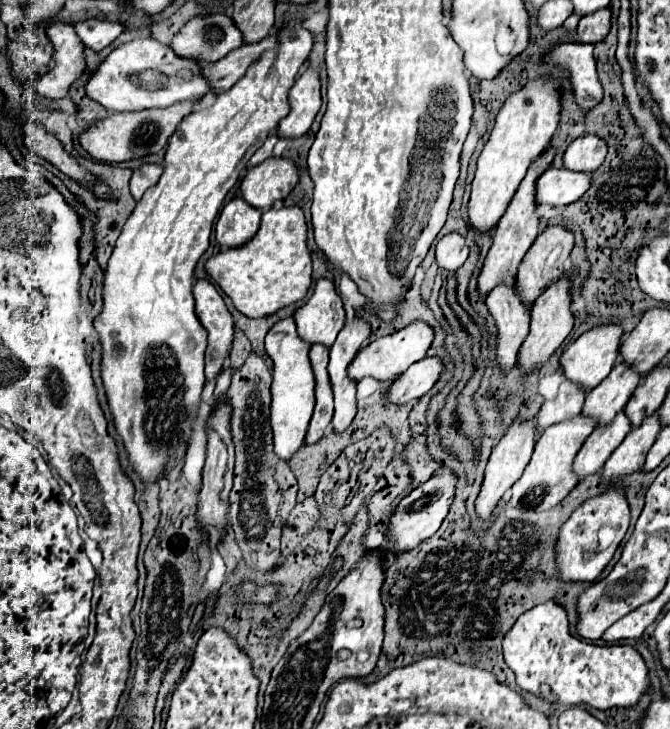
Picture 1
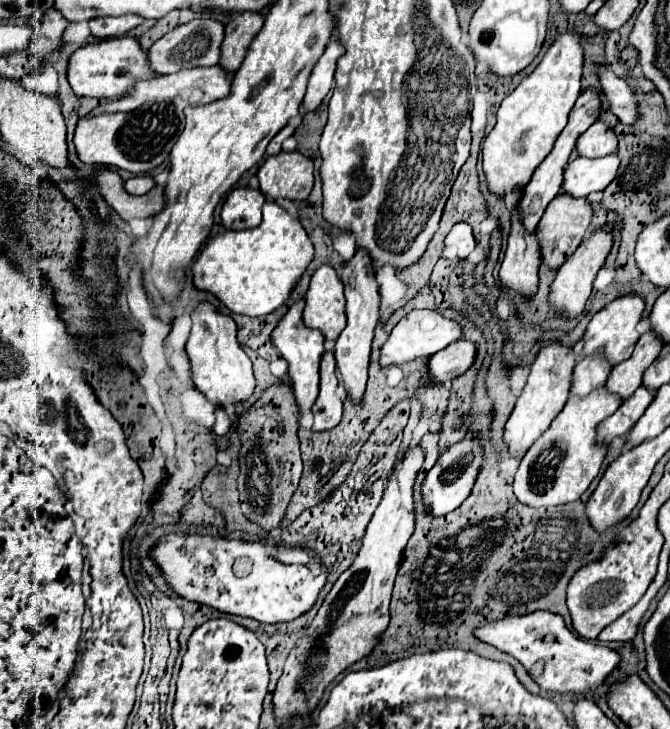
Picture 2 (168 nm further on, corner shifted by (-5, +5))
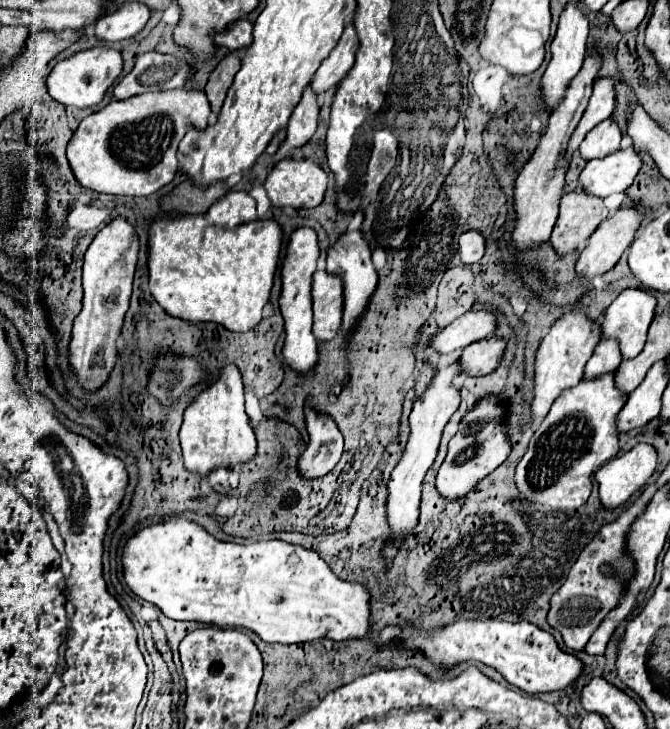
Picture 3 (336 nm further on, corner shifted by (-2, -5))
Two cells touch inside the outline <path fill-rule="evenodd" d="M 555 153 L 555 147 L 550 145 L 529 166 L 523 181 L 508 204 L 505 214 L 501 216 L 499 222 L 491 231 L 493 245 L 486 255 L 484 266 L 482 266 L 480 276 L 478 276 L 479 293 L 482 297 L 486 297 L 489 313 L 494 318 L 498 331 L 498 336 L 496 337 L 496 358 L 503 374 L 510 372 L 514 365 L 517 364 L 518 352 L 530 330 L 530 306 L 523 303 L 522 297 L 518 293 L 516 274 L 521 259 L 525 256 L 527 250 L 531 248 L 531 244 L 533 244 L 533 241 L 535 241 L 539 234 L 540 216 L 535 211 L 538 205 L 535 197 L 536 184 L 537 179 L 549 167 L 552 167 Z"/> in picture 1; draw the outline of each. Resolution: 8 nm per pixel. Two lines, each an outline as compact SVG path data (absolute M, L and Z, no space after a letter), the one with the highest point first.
M550 145L543 150L542 154L539 154L539 156L533 160L519 188L515 191L513 199L509 202L505 214L501 216L499 222L497 222L494 229L492 229L493 245L486 255L484 266L482 266L480 276L478 276L478 289L482 297L487 297L489 291L493 290L499 283L516 283L518 265L539 234L540 216L535 211L538 205L535 197L537 179L539 179L549 167L552 167L555 153L555 147Z
M516 283L497 284L487 294L486 303L498 331L497 364L505 374L517 364L518 352L529 333L530 306L523 303Z

